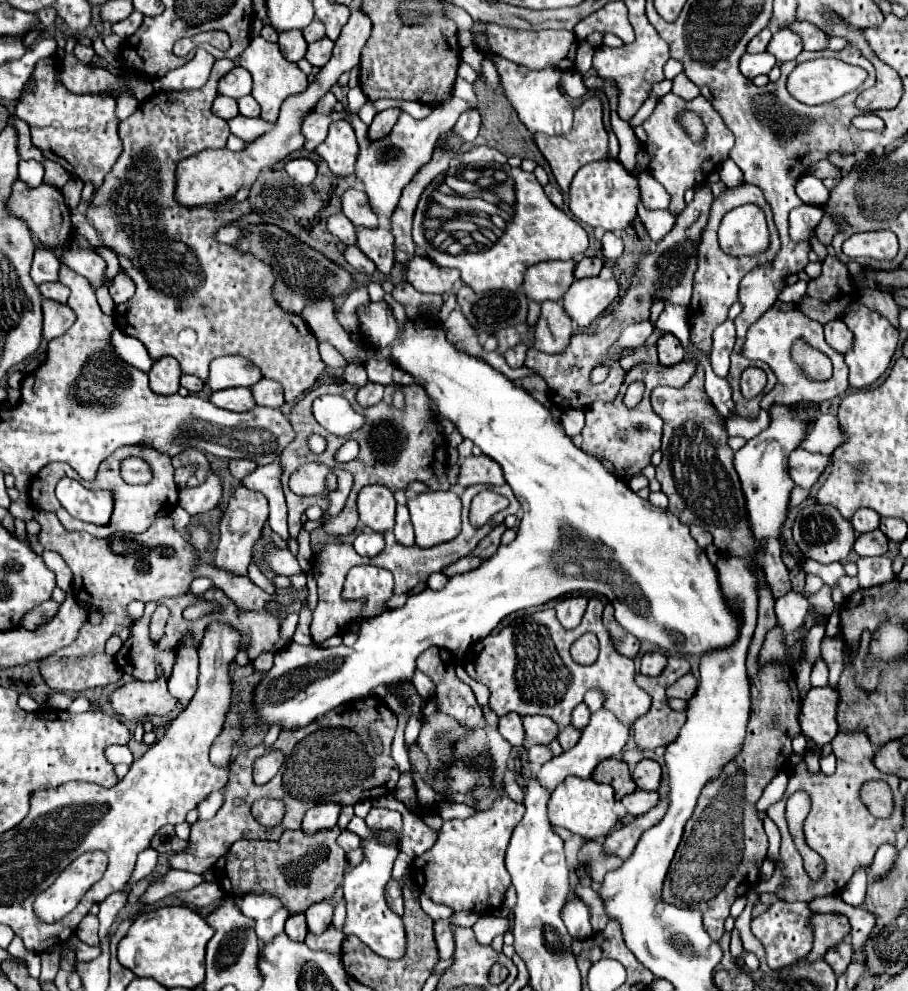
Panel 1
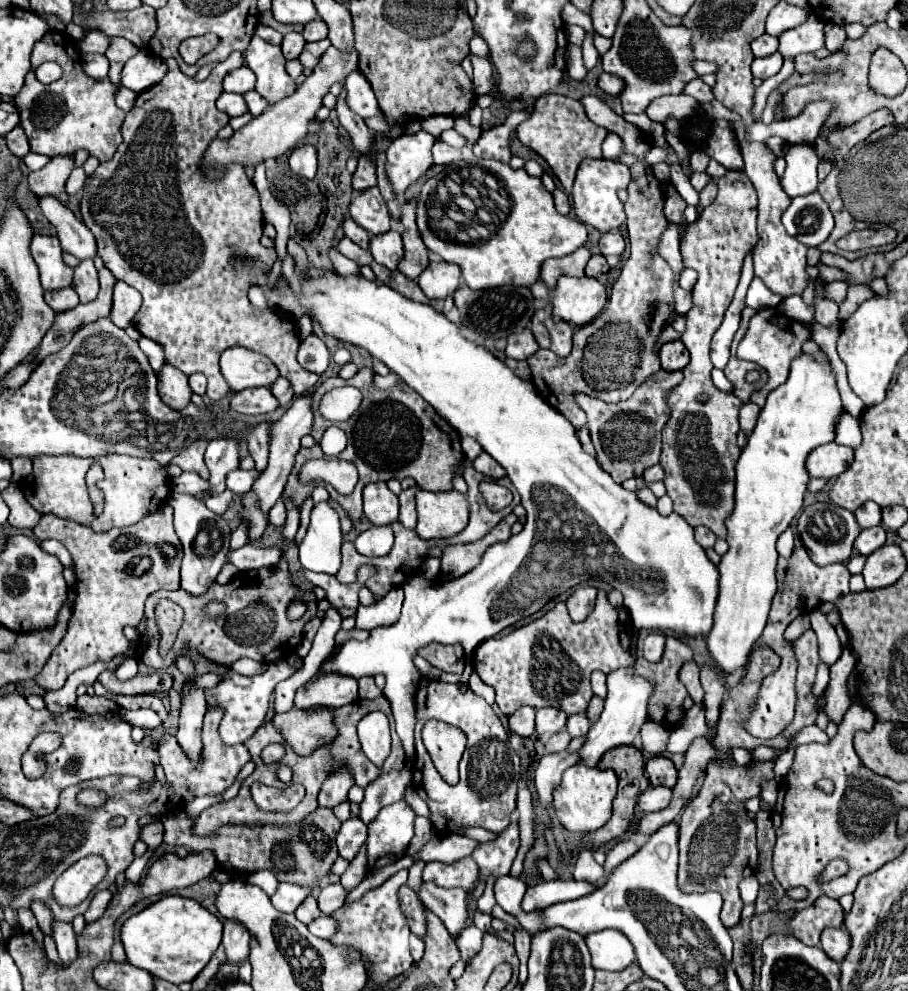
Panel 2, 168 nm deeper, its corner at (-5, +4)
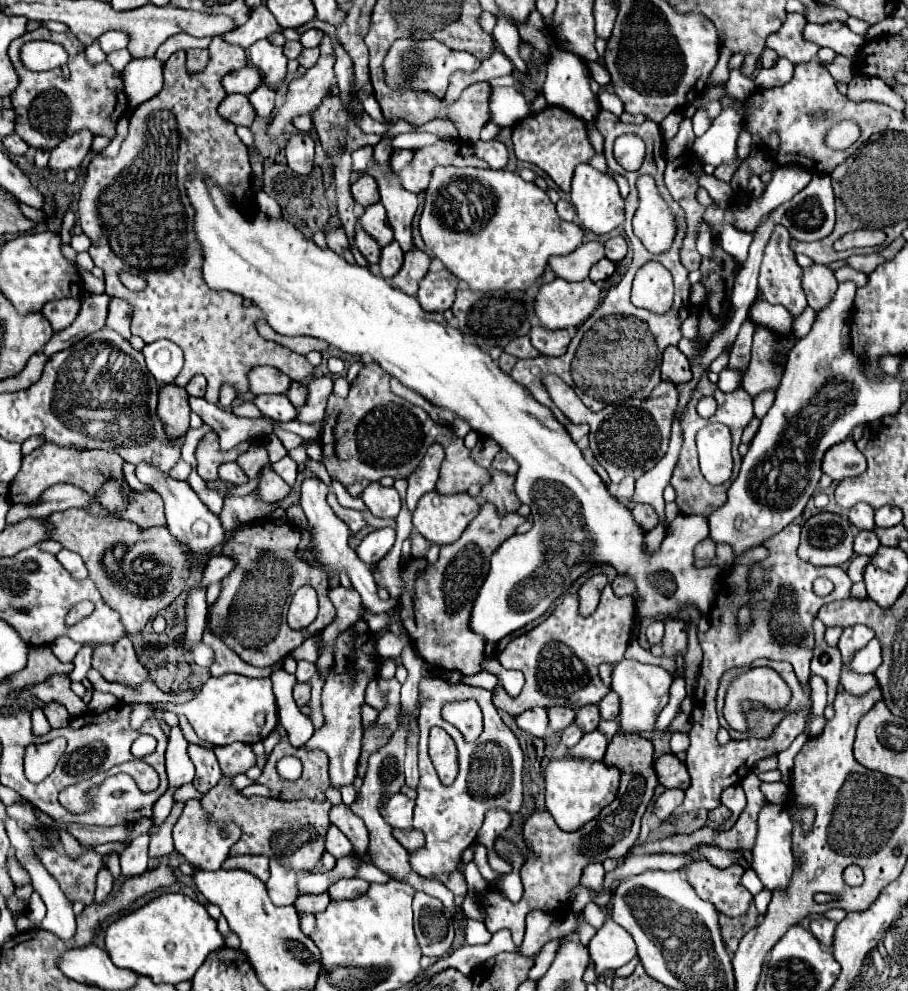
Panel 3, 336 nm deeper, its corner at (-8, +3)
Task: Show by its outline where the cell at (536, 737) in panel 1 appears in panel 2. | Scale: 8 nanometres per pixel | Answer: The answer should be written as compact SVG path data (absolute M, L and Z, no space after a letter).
M540 708L536 710L536 732L538 734L556 734L566 726L566 714L558 708Z

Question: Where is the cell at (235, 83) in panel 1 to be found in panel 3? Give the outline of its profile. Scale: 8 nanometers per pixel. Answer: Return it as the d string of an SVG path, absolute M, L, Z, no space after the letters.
M247 65L243 69L237 69L237 71L231 71L223 77L223 87L227 93L243 93L243 95L249 95L253 93L259 85L261 85L263 77L259 73L259 69Z

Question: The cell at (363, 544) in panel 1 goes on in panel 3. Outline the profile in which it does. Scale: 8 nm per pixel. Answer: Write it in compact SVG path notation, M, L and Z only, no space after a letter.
M391 527L377 529L361 541L361 545L357 547L357 555L361 561L373 565L379 563L391 551L393 543L395 543L395 531Z

